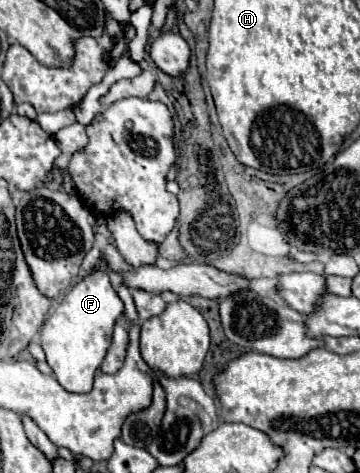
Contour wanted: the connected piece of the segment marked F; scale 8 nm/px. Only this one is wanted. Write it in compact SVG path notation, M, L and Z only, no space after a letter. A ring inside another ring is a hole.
M100 257L100 265L82 277L66 295L44 323L40 337L46 361L52 367L58 383L72 393L90 393L96 371L110 347L116 321L124 315L124 303L112 287L106 271L106 261Z

